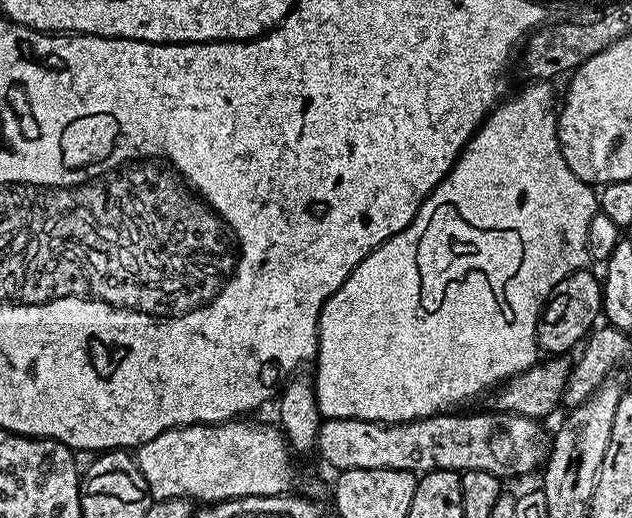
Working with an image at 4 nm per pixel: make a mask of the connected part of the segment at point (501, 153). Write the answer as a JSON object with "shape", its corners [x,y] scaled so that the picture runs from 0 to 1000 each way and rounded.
{"shape":[[[845,154],[837,162],[843,164],[834,166],[826,180],[815,181],[812,189],[807,185],[804,191],[794,193],[786,208],[763,234],[759,249],[739,274],[736,290],[729,293],[728,303],[725,303],[722,315],[717,319],[715,330],[685,363],[685,375],[666,394],[652,431],[638,446],[627,450],[619,461],[606,467],[598,481],[582,488],[565,510],[562,523],[555,523],[555,531],[549,531],[543,554],[536,554],[536,562],[530,562],[530,569],[524,569],[517,577],[514,591],[508,595],[505,624],[502,625],[502,687],[498,691],[502,728],[498,726],[498,749],[502,753],[502,784],[509,807],[574,809],[576,813],[598,813],[603,820],[630,820],[639,813],[661,813],[671,805],[685,805],[691,797],[722,792],[725,786],[734,784],[729,782],[734,774],[742,774],[747,766],[758,764],[766,751],[775,749],[774,753],[778,753],[782,747],[791,745],[794,739],[804,736],[807,728],[813,728],[823,714],[837,712],[847,701],[847,691],[853,681],[850,672],[850,620],[856,614],[856,598],[862,595],[864,581],[869,579],[872,568],[880,560],[881,550],[892,535],[903,531],[911,519],[927,517],[934,510],[935,498],[929,485],[929,438],[934,434],[938,417],[948,409],[948,380],[941,371],[940,359],[929,355],[922,346],[916,346],[916,338],[910,338],[910,330],[903,330],[903,322],[897,322],[897,307],[891,307],[891,299],[888,297],[888,278],[881,266],[884,180],[880,180],[873,172],[873,162],[869,156]]]}

